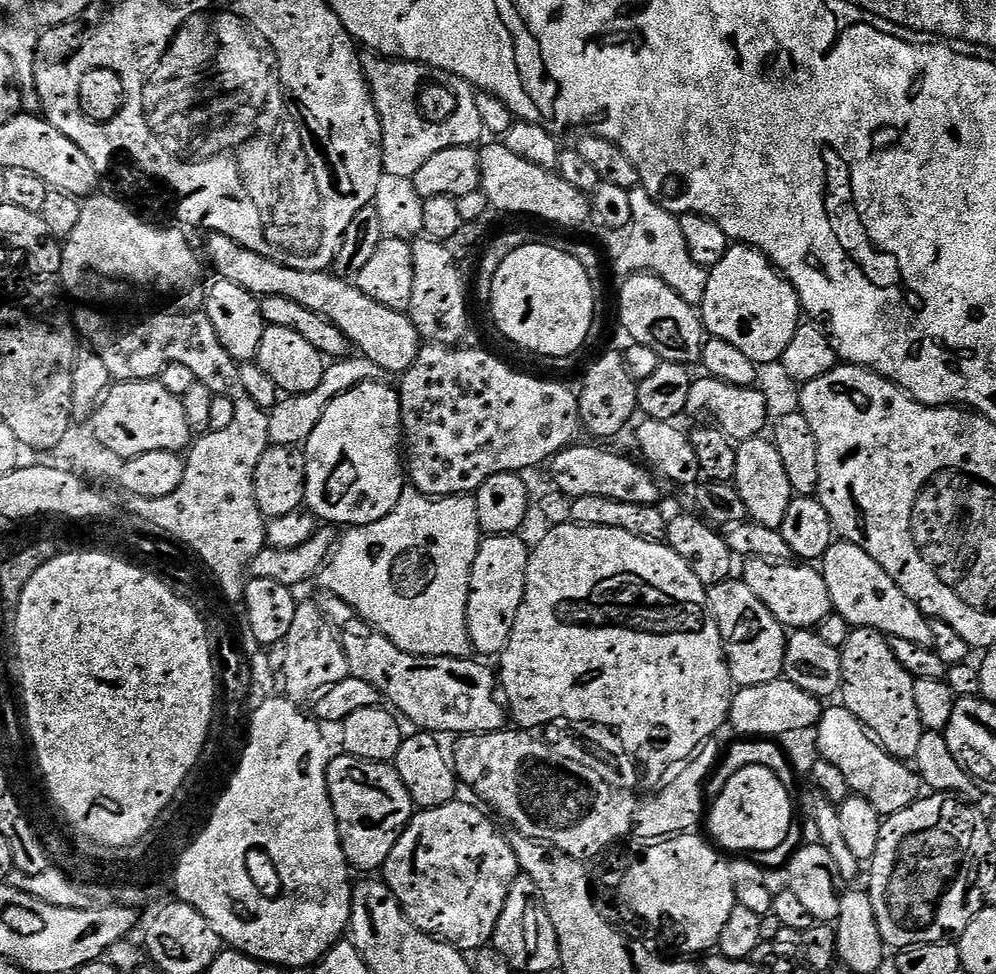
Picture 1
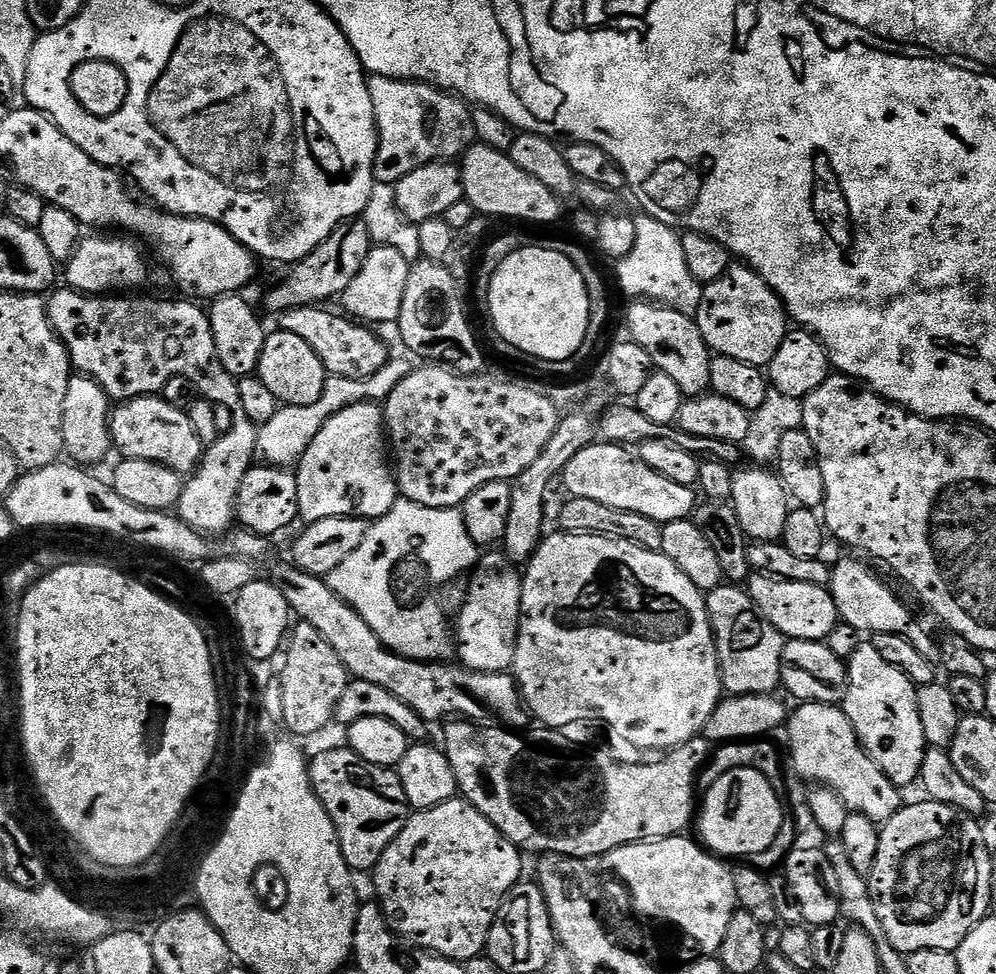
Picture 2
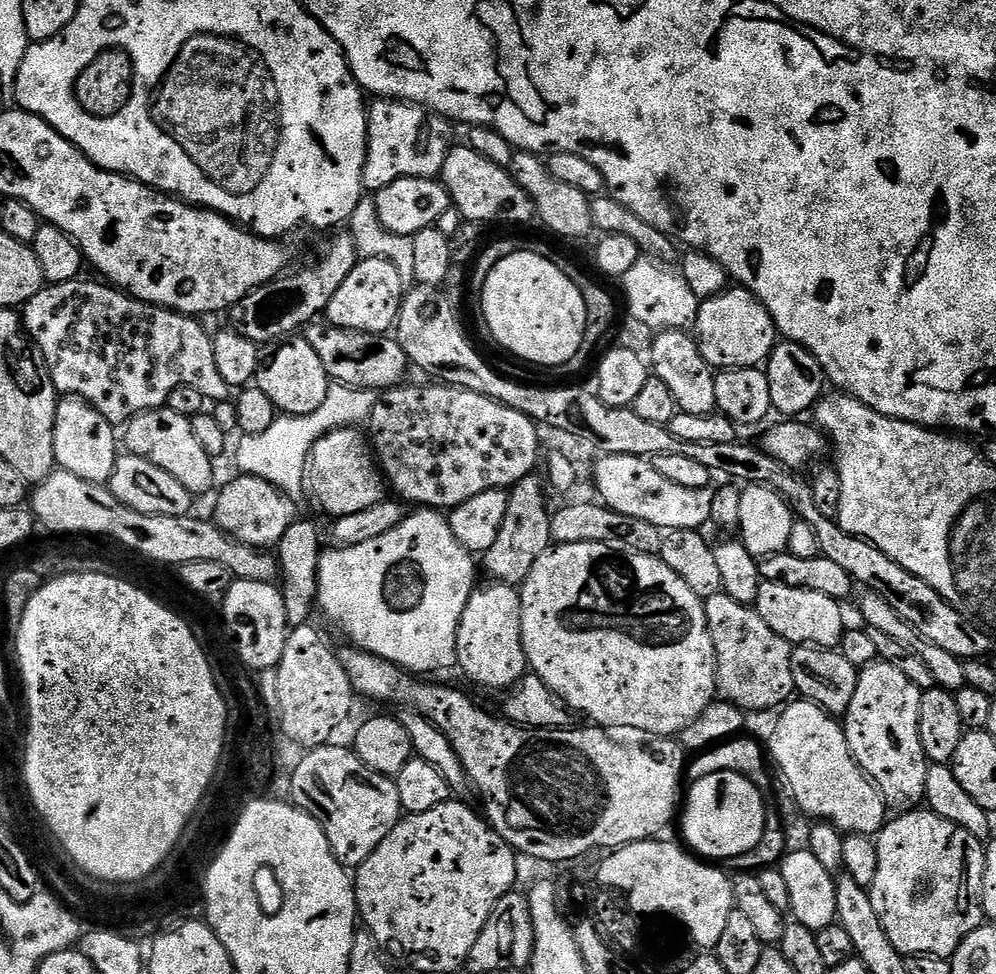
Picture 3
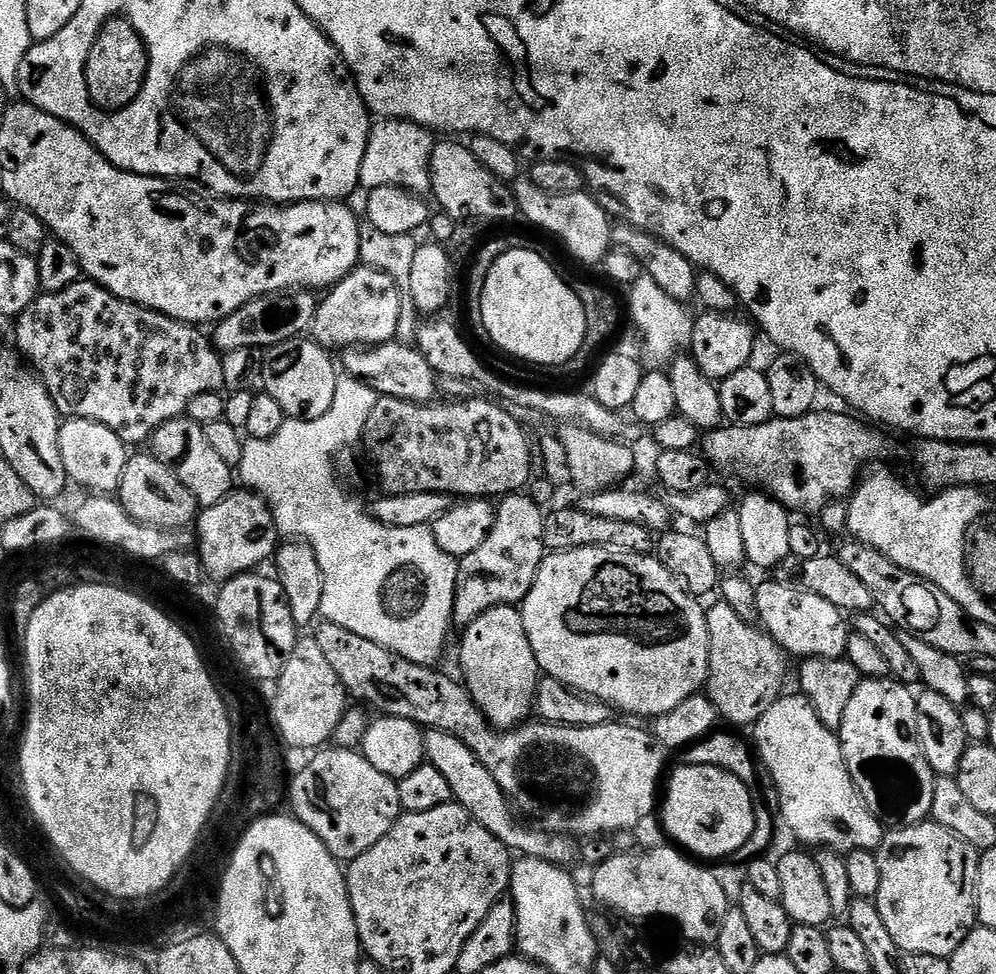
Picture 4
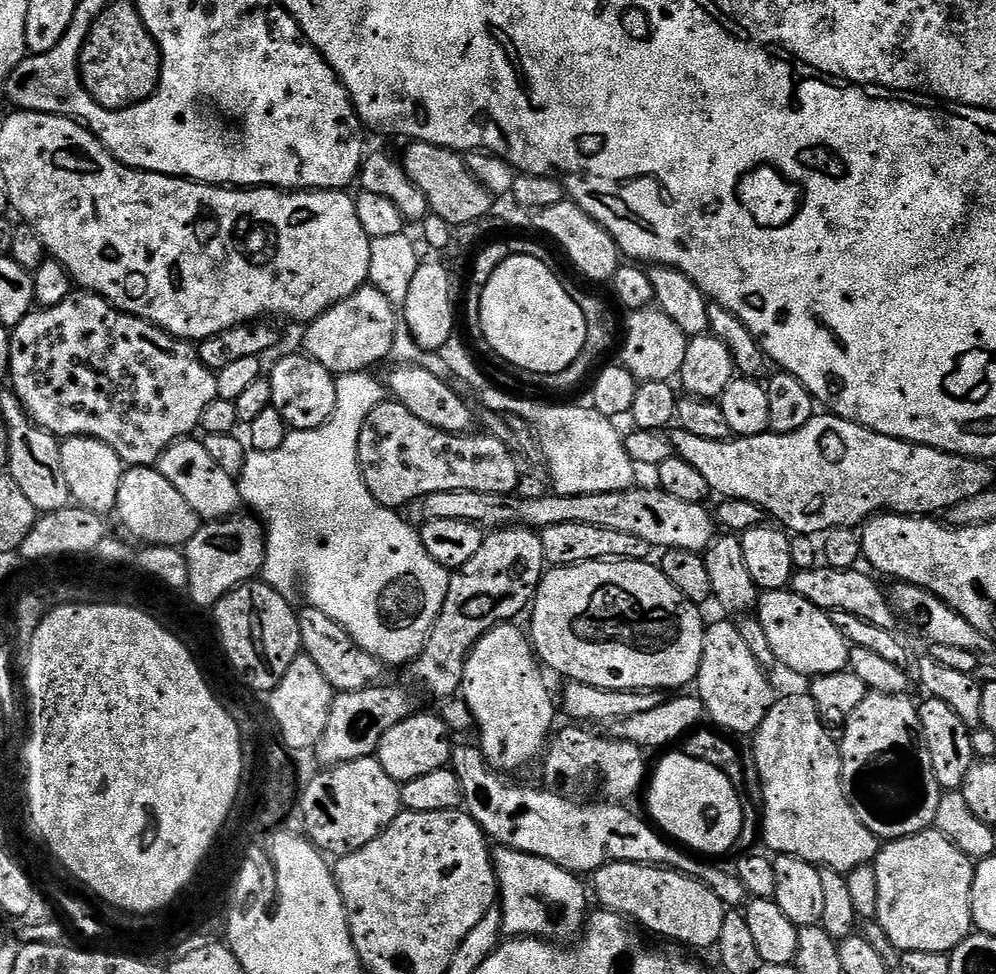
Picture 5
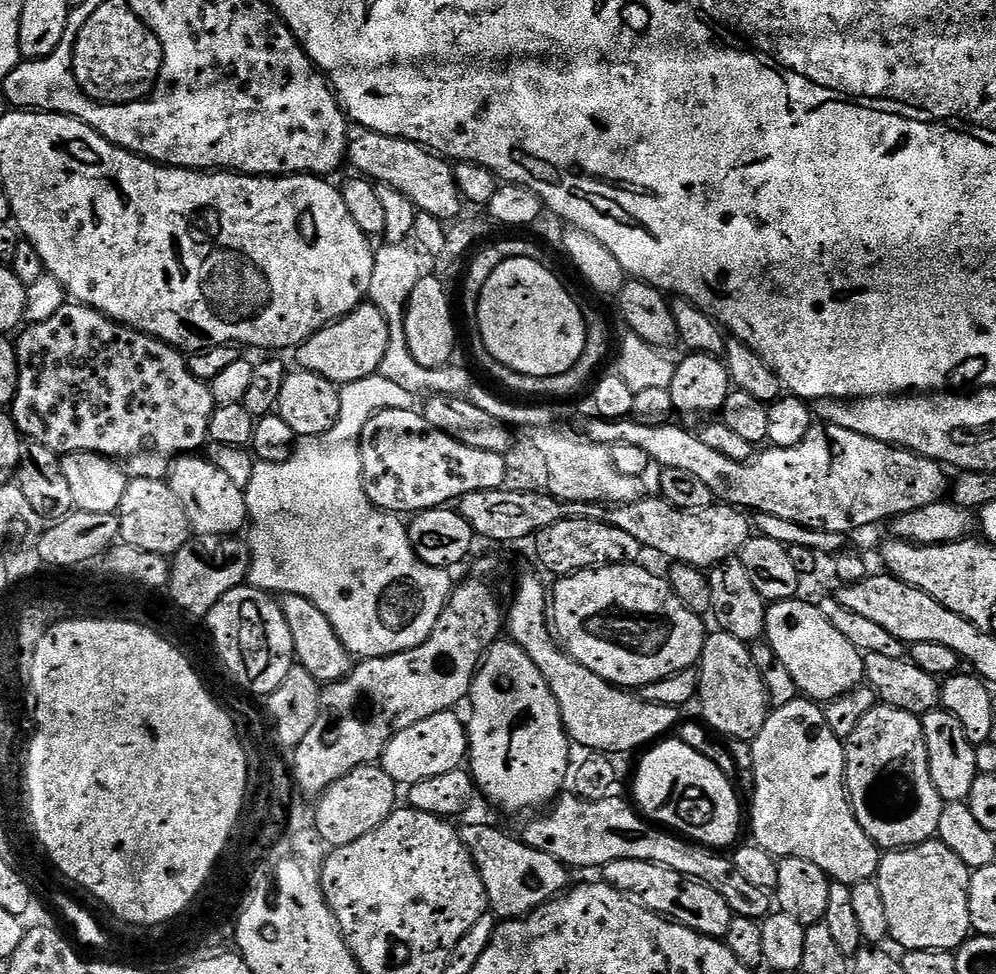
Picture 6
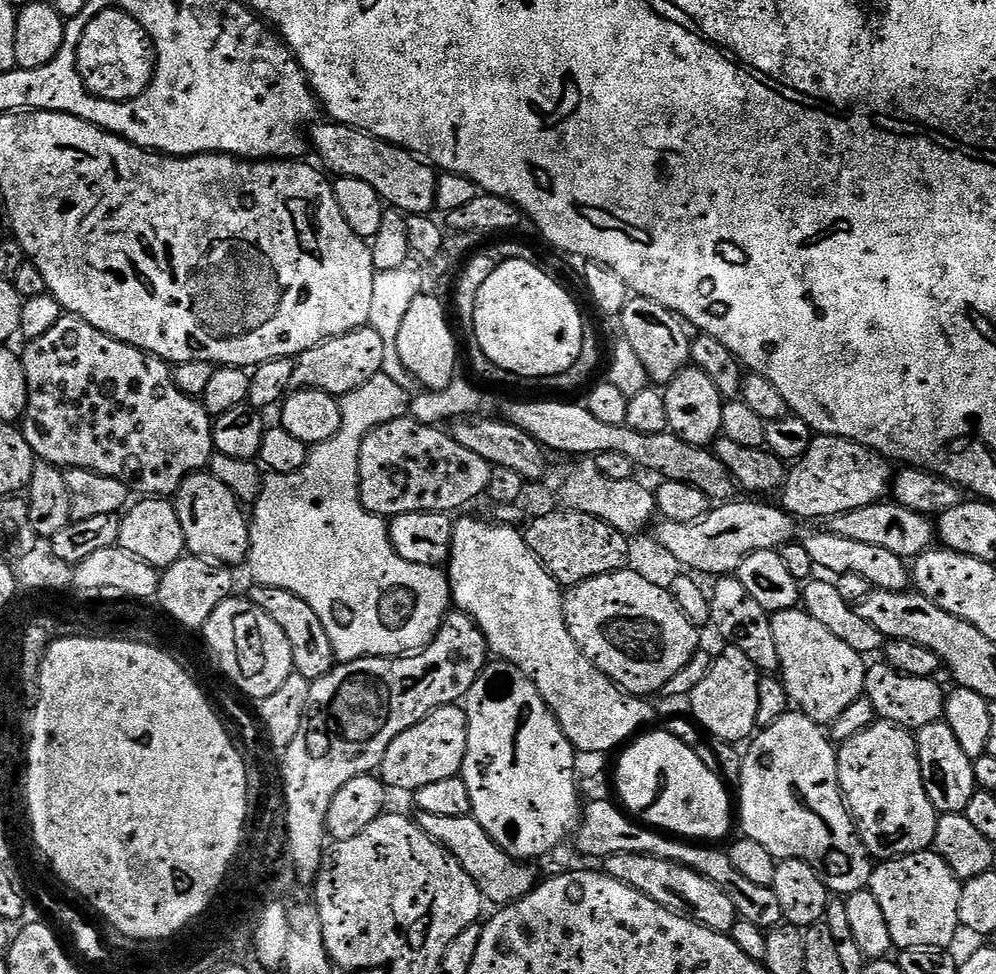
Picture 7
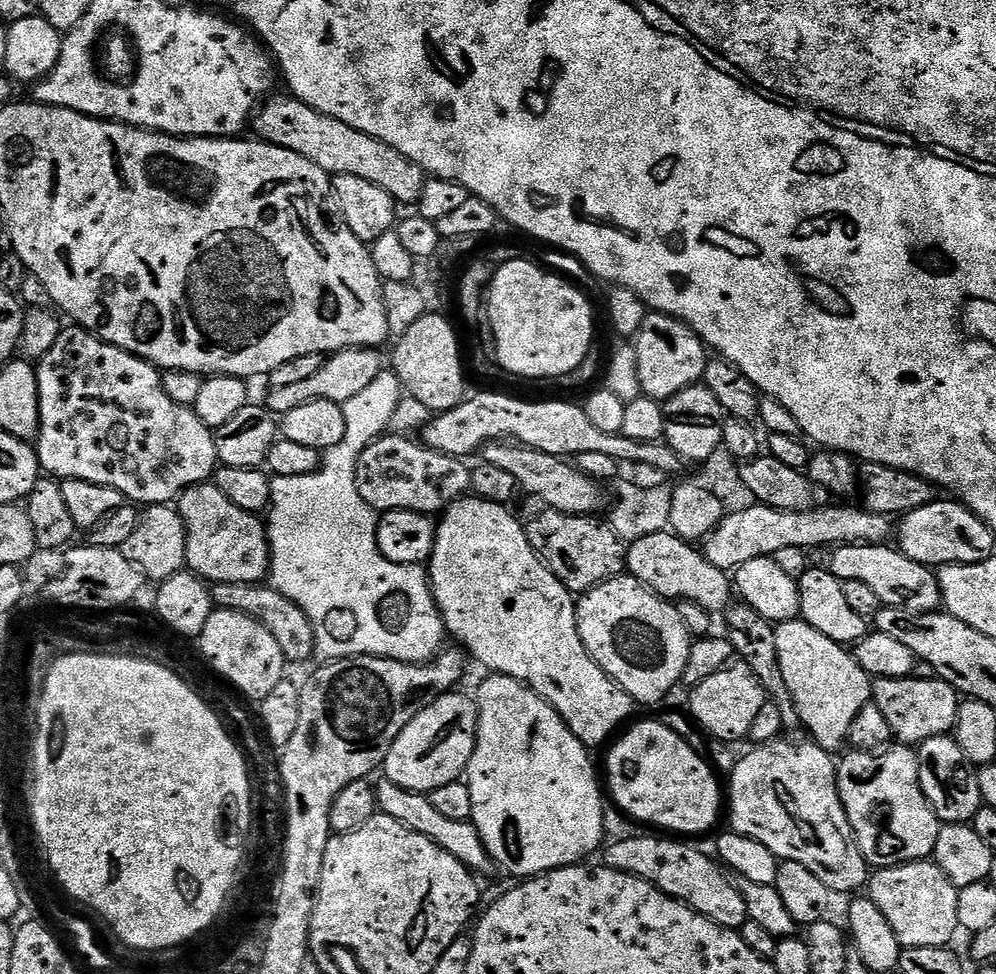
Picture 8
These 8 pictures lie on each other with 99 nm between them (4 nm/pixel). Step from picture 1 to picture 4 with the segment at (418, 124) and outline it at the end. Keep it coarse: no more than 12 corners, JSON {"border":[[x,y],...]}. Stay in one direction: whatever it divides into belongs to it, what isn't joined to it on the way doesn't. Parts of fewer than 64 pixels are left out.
{"border":[[373,123],[360,188],[432,190],[428,128]]}

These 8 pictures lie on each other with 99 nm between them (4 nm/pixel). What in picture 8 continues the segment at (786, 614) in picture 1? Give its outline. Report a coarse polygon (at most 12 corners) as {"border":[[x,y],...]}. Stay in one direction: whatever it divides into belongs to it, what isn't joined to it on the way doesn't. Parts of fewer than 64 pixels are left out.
{"border":[[805,620],[775,625],[782,678],[829,754],[873,677]]}

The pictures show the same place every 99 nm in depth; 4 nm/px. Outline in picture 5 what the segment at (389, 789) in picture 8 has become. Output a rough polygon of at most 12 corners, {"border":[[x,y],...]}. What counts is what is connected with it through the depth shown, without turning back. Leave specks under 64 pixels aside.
{"border":[[497,847],[505,937],[572,942],[589,893],[577,873]]}

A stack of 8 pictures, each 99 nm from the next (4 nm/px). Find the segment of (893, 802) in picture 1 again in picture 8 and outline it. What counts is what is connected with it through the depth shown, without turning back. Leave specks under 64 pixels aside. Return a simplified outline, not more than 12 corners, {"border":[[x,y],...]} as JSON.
{"border":[[814,742],[756,744],[726,780],[731,831],[829,892],[870,865]]}

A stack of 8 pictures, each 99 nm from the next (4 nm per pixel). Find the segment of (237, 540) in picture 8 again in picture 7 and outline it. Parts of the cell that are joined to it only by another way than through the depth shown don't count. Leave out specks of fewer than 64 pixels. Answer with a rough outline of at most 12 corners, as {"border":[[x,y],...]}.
{"border":[[211,471],[174,494],[185,549],[243,565],[250,520]]}

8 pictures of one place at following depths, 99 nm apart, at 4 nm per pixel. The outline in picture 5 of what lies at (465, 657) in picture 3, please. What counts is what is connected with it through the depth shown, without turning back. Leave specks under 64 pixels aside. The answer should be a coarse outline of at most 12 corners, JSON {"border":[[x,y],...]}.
{"border":[[499,624],[462,698],[501,774],[541,757],[558,716],[532,641]]}

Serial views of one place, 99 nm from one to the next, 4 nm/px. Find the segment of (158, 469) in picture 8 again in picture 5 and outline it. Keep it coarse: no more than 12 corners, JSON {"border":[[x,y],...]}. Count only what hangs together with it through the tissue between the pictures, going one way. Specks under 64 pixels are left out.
{"border":[[76,290],[11,329],[57,438],[155,465],[218,398],[197,345]]}

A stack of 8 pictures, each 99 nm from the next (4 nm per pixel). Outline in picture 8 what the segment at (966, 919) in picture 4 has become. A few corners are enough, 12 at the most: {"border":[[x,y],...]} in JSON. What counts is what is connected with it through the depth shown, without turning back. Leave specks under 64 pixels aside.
{"border":[[931,859],[878,868],[867,895],[901,949],[949,947],[958,889]]}

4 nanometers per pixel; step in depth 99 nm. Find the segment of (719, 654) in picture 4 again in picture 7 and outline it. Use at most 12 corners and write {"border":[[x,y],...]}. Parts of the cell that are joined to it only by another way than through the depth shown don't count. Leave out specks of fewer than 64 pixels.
{"border":[[731,646],[694,686],[690,716],[728,744],[757,731],[762,673]]}

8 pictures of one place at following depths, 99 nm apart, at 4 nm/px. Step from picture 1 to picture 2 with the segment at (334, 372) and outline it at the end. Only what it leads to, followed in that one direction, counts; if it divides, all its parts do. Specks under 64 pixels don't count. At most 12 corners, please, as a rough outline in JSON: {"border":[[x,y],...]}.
{"border":[[389,359],[369,376],[329,375],[318,402],[281,406],[259,425],[256,450],[295,465],[331,416],[382,402],[412,373]]}

